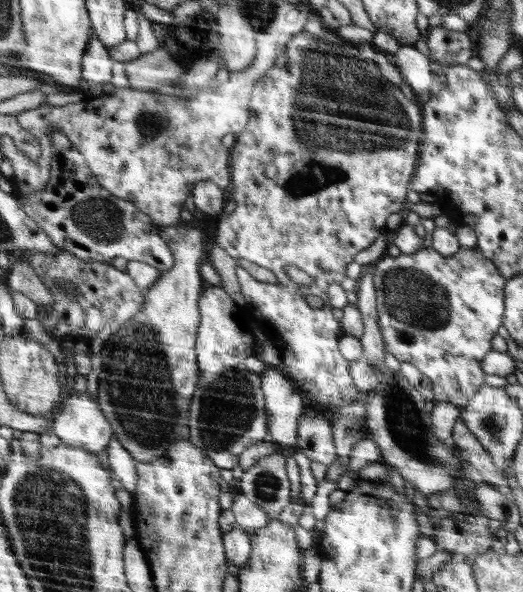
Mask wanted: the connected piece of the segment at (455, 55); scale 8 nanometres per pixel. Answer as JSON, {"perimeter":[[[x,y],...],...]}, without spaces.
{"perimeter":[[[441,26],[429,28],[427,34],[428,50],[432,59],[445,69],[451,66],[467,65],[474,57],[474,39],[469,31],[452,31]]]}

